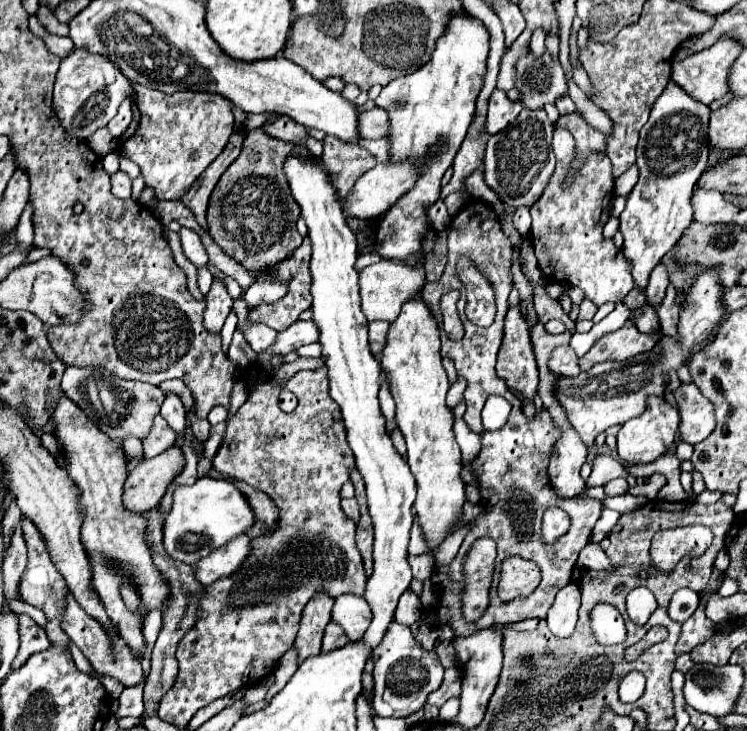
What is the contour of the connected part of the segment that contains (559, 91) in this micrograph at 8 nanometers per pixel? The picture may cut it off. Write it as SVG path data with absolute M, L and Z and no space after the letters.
M530 52L518 60L516 68L516 88L522 92L522 104L530 110L538 110L548 102L554 104L554 100L568 90L560 62L552 60L548 52L540 60Z

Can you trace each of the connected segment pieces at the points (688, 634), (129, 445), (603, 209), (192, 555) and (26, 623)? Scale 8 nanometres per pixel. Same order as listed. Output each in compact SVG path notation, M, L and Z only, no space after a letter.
M702 606L696 608L696 612L682 624L682 634L676 644L676 652L690 652L694 646L706 642L714 634L714 624L710 618L706 618Z
M126 438L124 440L124 452L128 454L128 458L132 458L132 462L140 462L144 458L142 442L138 438Z
M558 128L554 132L552 150L556 154L556 170L538 202L530 208L530 242L540 270L550 282L578 286L584 292L584 298L592 300L596 306L602 306L604 302L618 304L634 288L634 280L630 278L630 262L626 262L622 250L618 250L610 238L602 236L606 216L610 216L610 198L614 190L610 158L606 158L606 154L590 154L584 168L576 174L574 184L564 186L566 168L574 154L574 140L568 130Z
M202 476L192 486L180 486L174 492L174 504L164 524L164 548L166 552L184 562L194 566L206 558L212 550L226 546L226 542L238 538L256 522L254 510L248 498L228 480Z
M18 614L18 632L20 632L20 648L14 658L12 670L20 668L30 654L42 652L50 646L44 628L40 628L28 614Z

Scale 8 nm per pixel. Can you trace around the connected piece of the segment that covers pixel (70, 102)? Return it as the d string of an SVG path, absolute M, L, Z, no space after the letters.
M74 48L66 58L62 58L56 74L54 110L60 124L72 138L86 140L92 132L106 126L114 118L122 100L130 98L130 90L130 80L108 58L90 54L86 48Z

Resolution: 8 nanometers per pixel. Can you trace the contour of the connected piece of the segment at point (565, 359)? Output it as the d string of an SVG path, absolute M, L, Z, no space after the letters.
M570 346L556 348L552 356L554 358L550 360L550 368L554 372L560 370L560 374L564 374L564 376L574 376L574 374L580 374L582 372L582 368L578 364L578 356L574 354L574 350Z

